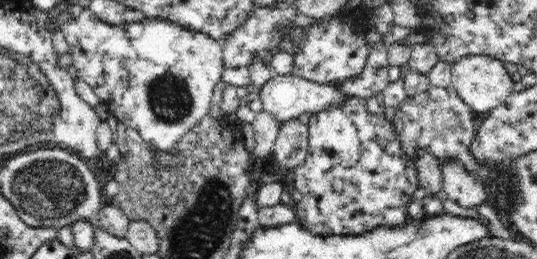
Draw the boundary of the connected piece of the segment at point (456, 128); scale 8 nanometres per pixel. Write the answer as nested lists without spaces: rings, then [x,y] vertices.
[[[430,86],[425,92],[407,96],[399,106],[392,125],[401,139],[405,153],[415,160],[417,150],[427,150],[440,160],[458,160],[465,168],[489,181],[489,169],[477,164],[471,157],[471,141],[475,136],[475,112],[456,93],[453,86],[447,88]]]

